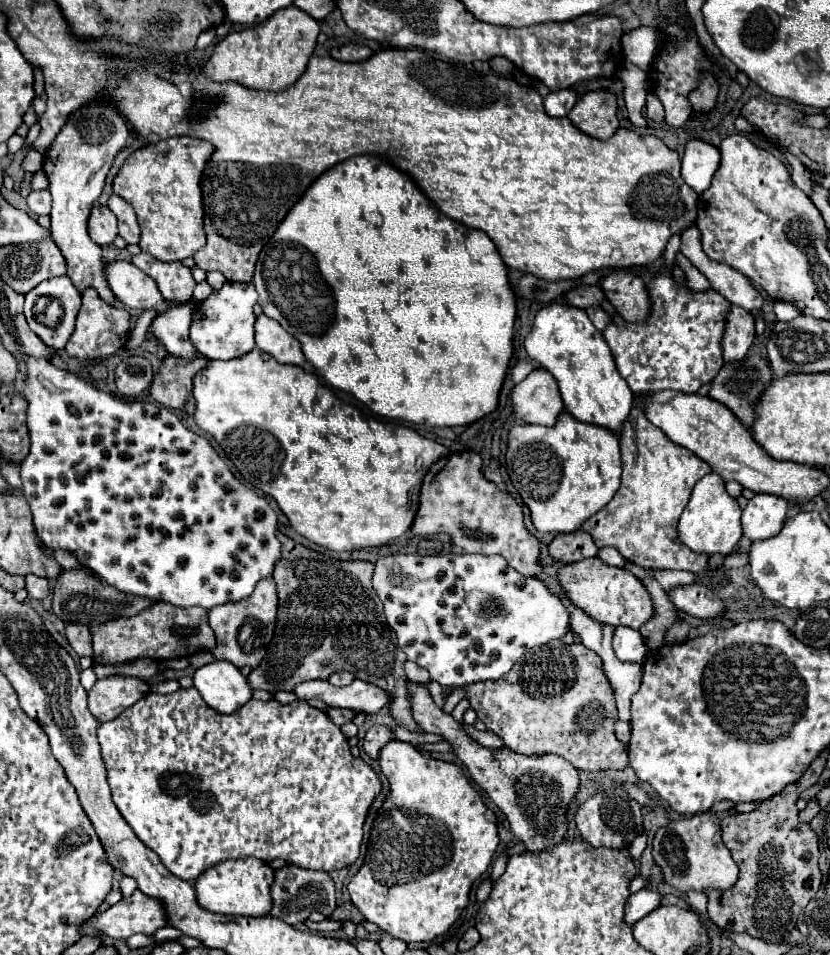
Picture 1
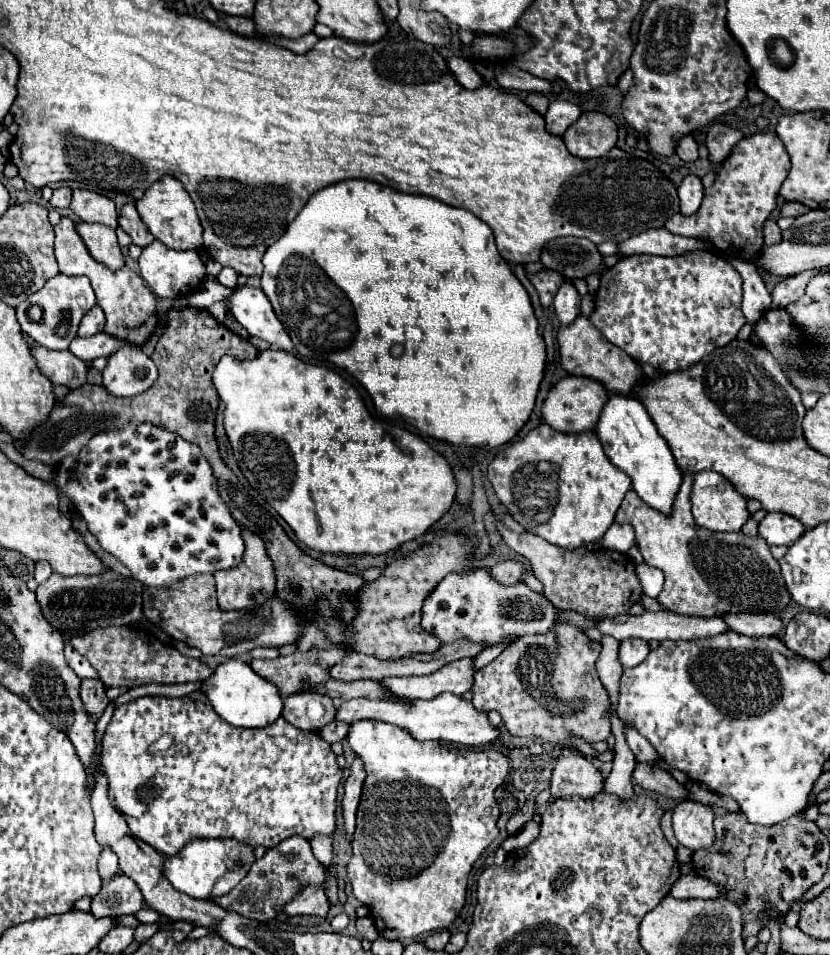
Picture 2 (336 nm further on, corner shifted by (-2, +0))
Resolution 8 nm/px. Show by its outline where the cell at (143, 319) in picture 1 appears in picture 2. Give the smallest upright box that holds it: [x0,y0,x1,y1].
[139,240,205,298]

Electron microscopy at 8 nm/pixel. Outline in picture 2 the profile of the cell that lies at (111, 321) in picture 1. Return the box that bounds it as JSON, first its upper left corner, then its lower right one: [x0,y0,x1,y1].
[79,306,105,336]

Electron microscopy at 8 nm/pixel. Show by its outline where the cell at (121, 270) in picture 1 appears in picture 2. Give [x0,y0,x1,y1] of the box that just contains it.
[75,222,123,270]

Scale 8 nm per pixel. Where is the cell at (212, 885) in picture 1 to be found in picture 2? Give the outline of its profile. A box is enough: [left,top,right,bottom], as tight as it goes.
[163,842,255,900]

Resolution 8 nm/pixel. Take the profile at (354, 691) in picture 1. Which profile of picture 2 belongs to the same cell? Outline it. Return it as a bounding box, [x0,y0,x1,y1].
[381,658,475,700]

